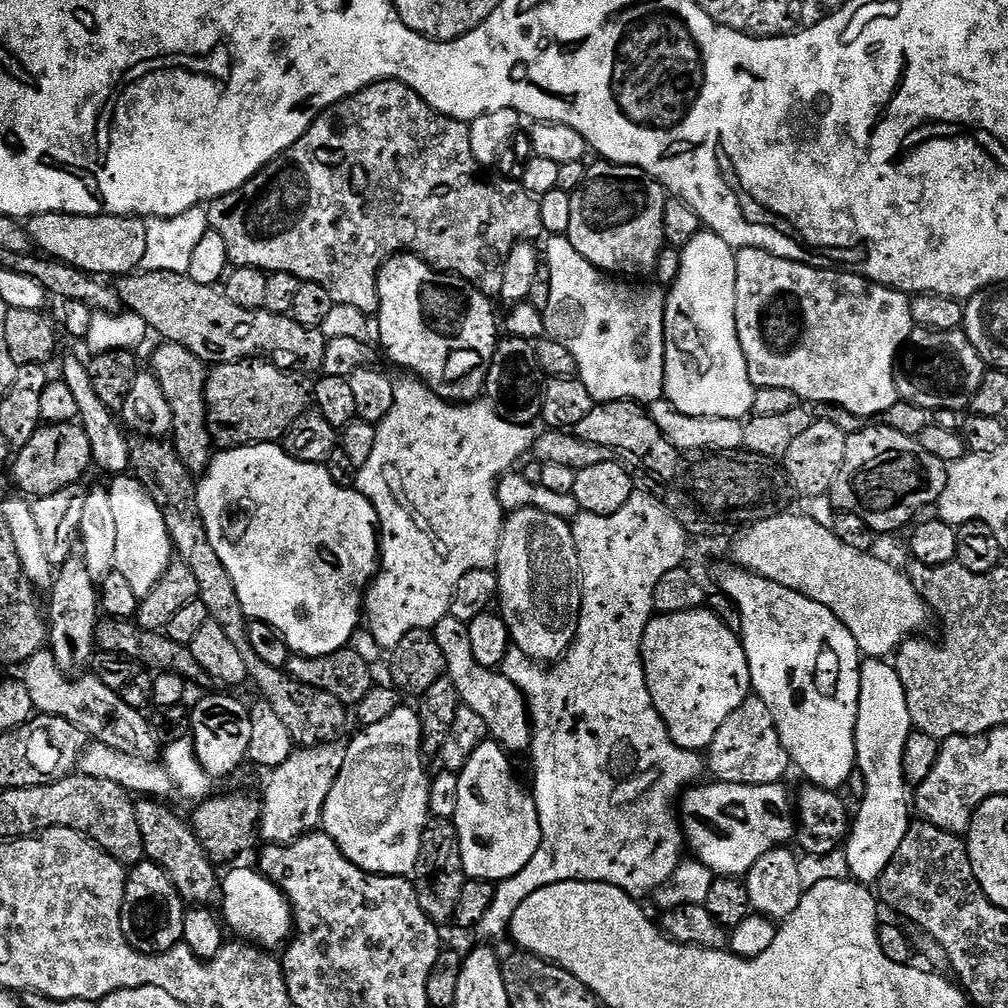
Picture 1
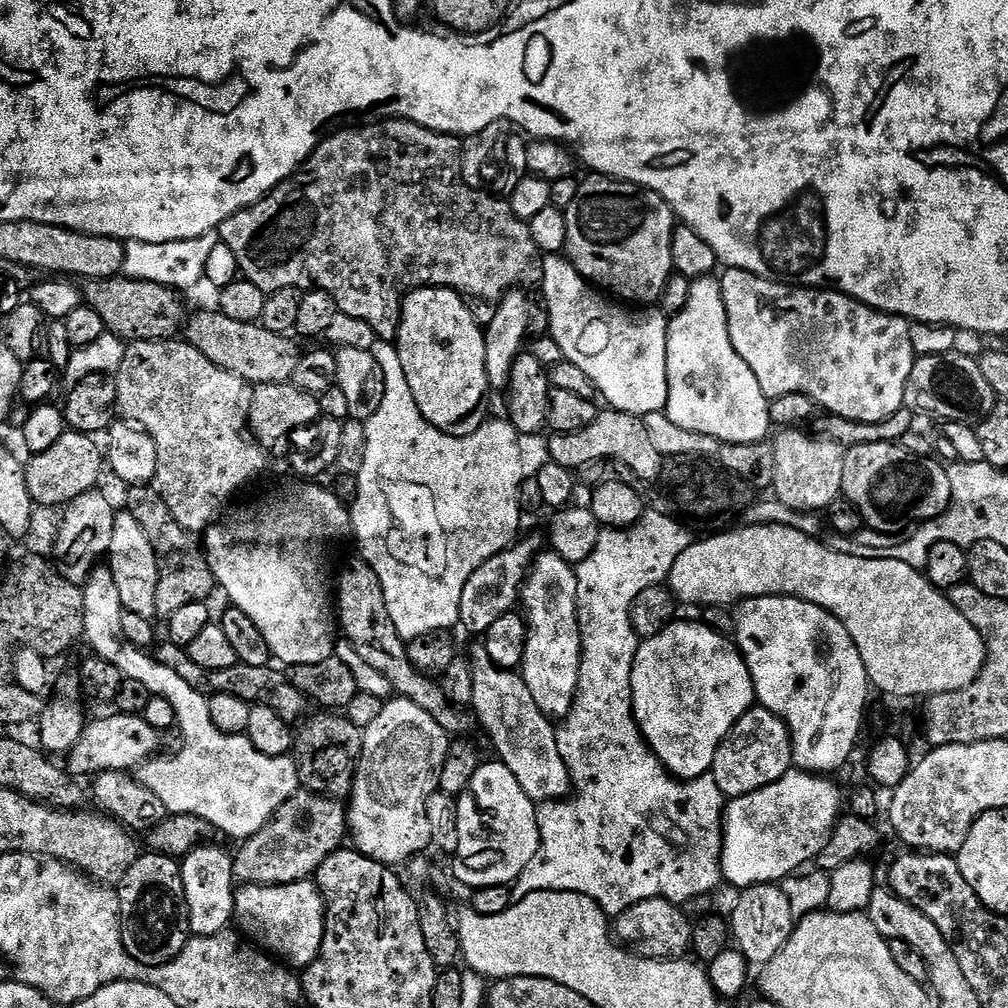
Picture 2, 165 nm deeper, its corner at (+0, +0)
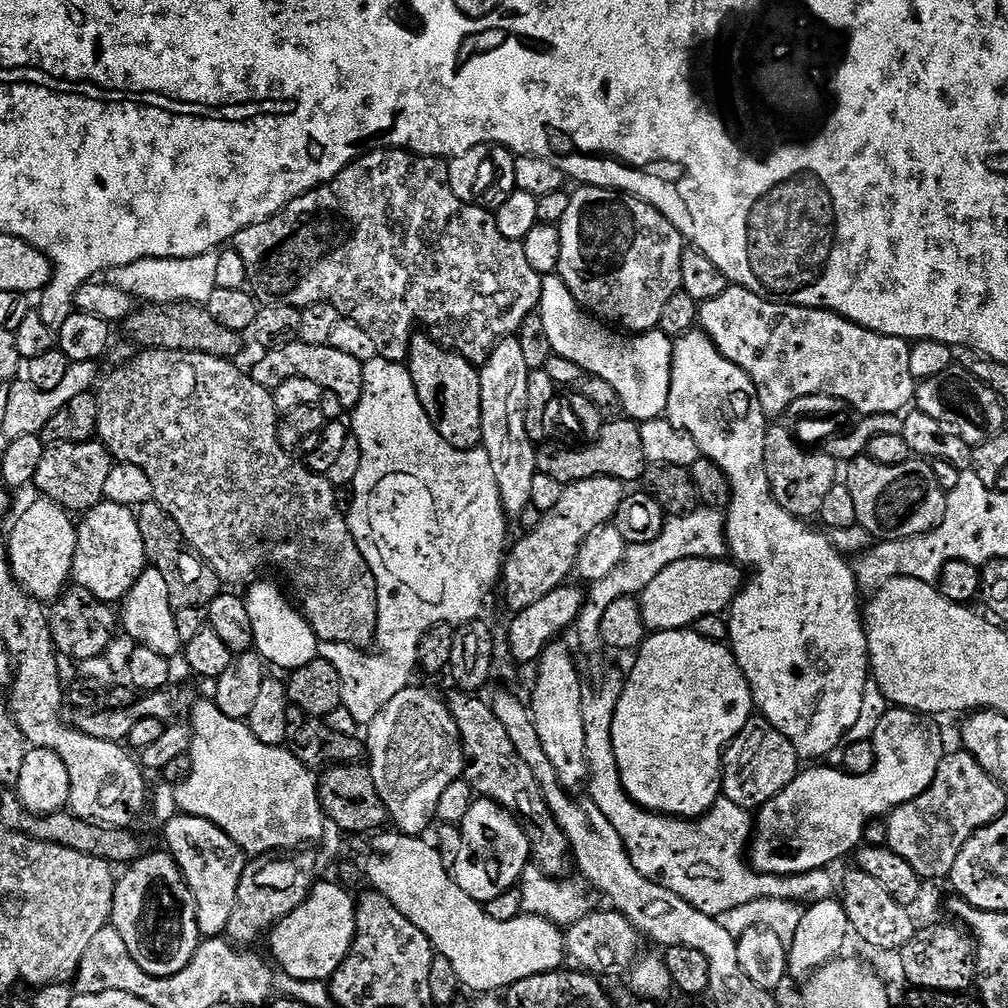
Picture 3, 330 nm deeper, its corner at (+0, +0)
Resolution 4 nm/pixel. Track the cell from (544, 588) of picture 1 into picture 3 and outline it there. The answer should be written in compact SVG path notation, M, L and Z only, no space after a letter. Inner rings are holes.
M553 642L541 654L535 665L536 685L532 688L530 711L532 725L538 730L538 738L542 741L542 750L546 750L546 758L550 758L550 766L558 774L560 783L569 790L583 785L588 778L586 762L586 734L584 733L584 706L586 691L580 681L580 674L572 662L572 652L564 642Z

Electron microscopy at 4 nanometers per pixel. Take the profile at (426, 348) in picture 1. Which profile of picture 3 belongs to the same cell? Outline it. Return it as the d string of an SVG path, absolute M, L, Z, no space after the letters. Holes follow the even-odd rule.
M413 335L410 341L406 367L434 430L438 430L438 434L458 450L481 447L482 390L477 365L471 364L465 356L445 346L439 339L431 340L420 335Z

